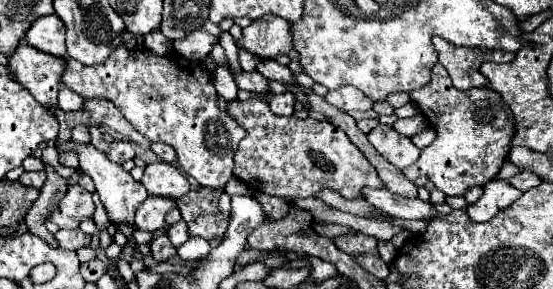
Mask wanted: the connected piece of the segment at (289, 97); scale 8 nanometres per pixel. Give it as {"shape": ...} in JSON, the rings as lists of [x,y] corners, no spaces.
{"shape":[[[286,91],[286,93],[278,93],[270,99],[270,109],[276,115],[292,115],[294,113],[294,103],[296,103],[294,93]]]}

